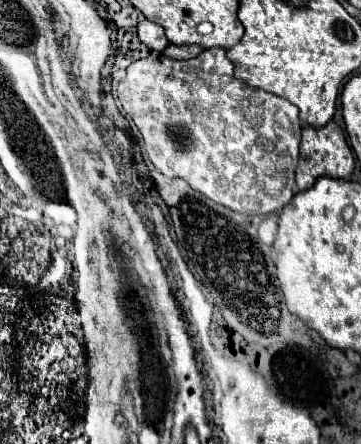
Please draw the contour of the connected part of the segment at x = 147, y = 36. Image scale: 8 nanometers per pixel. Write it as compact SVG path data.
M142 19L142 21L138 23L138 39L140 39L148 49L158 51L158 53L162 53L162 51L168 47L168 39L166 39L162 27L150 23L148 19Z

